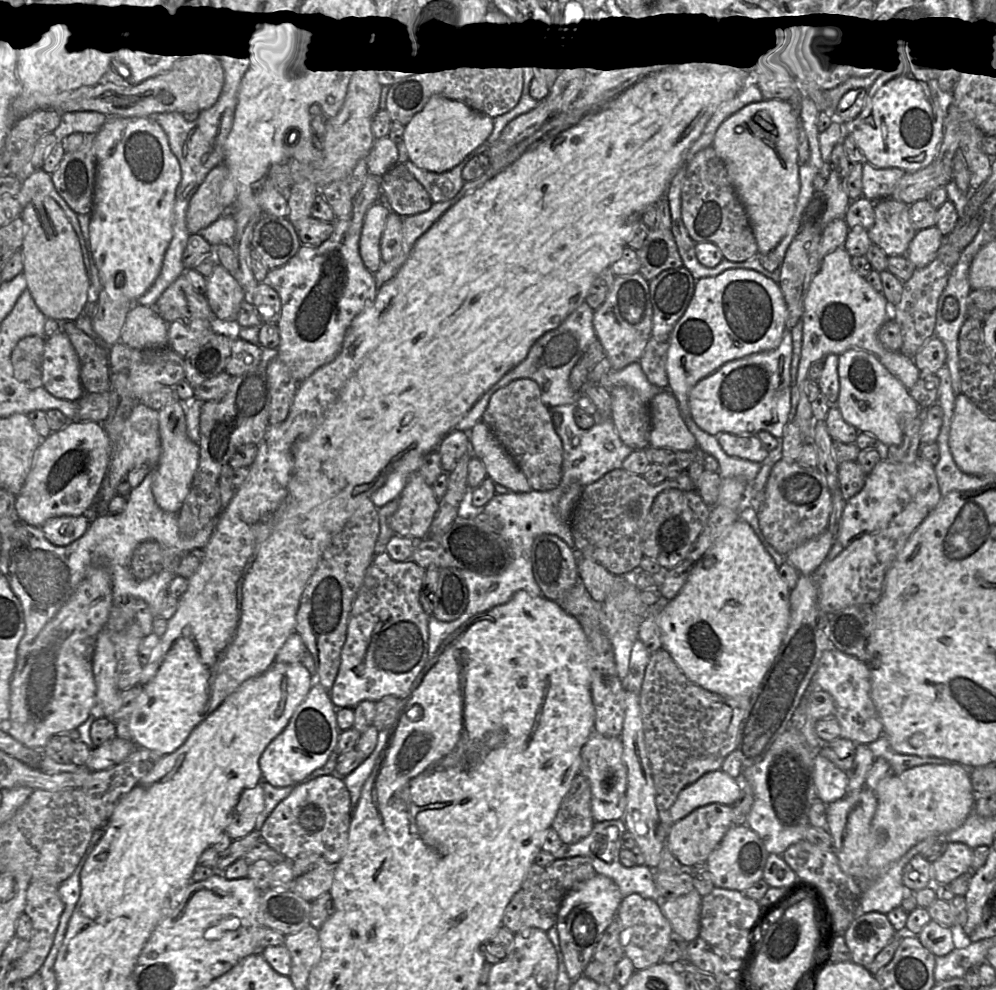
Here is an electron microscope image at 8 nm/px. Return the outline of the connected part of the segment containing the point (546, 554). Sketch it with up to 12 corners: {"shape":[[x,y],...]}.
{"shape":[[541,534],[532,567],[542,595],[559,601],[581,580],[578,554]]}

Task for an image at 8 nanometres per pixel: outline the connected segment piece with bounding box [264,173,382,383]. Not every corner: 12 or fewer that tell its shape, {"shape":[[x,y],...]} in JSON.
{"shape":[[369,173],[351,215],[264,280],[278,357],[299,383],[337,356],[377,295],[359,242],[381,197]]}

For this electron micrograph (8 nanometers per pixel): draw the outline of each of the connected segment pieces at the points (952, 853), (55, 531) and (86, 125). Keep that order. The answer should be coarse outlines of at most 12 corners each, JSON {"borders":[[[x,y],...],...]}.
{"borders":[[[949,842],[932,863],[933,885],[972,871],[973,850]],[[88,515],[59,516],[41,529],[56,546],[80,538],[90,524]],[[97,111],[65,112],[53,133],[96,134],[107,118]]]}

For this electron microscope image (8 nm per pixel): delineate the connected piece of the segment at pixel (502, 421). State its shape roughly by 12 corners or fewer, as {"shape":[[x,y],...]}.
{"shape":[[534,380],[497,390],[482,420],[532,490],[559,485],[563,445]]}

